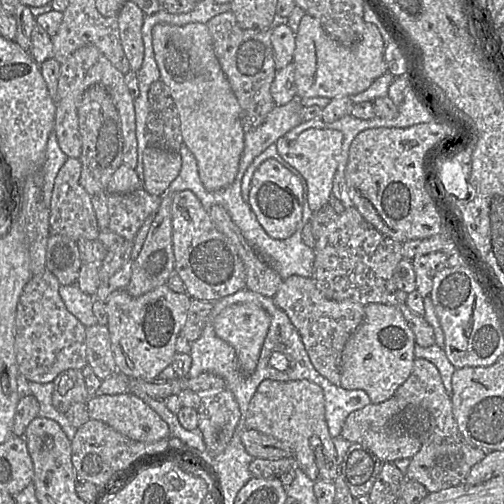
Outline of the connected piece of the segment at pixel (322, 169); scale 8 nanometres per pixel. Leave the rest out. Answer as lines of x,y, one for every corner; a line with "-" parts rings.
310,128
295,139
280,138
275,146
281,158
290,166
305,187
305,202
314,214
327,204
332,196
332,185
338,166
338,155
343,142
341,132
333,129

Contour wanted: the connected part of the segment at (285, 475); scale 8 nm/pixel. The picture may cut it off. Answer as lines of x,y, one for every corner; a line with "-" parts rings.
254,458
249,465
253,477
278,480
284,488
292,484
297,469
298,465
294,458

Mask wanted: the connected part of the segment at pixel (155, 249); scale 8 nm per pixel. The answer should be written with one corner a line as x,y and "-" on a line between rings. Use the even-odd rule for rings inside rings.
165,192
161,196
161,203
151,219
150,227
139,252
132,261
131,280
126,291
133,297
142,296
159,286
166,285
169,277
175,272
175,256
172,243
172,194

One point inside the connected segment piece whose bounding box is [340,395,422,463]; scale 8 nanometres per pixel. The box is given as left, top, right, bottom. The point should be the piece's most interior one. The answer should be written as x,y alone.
371,426

